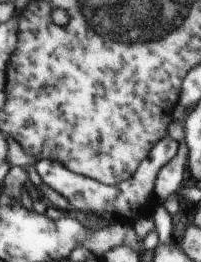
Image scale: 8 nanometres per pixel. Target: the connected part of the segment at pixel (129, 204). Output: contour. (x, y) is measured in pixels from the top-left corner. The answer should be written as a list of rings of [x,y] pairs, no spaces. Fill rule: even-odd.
[[[166,136],[153,147],[146,159],[141,160],[137,170],[133,172],[129,180],[118,184],[102,184],[102,181],[72,173],[69,168],[58,161],[39,159],[33,166],[42,183],[54,190],[56,194],[63,196],[69,203],[69,208],[84,213],[110,212],[114,216],[114,221],[133,224],[140,217],[152,216],[154,208],[161,205],[154,194],[154,192],[158,192],[158,176],[162,176],[162,168],[166,168],[166,164],[170,164],[170,160],[174,160],[174,156],[178,156],[178,148],[182,148],[182,144],[178,142],[178,140]]]

